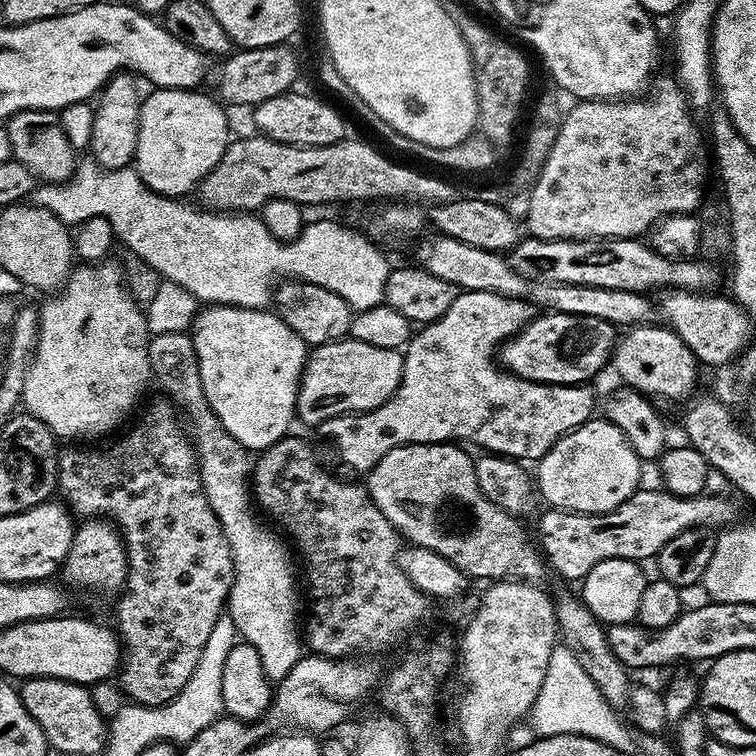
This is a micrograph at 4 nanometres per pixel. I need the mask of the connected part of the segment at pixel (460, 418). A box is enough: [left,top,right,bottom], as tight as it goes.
[318,291,596,474]

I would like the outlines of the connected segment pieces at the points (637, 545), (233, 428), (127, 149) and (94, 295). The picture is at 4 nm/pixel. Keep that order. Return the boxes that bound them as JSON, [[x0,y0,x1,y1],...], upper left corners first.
[[536,488,733,582],[190,304,304,450],[90,70,154,170],[22,262,152,442]]

